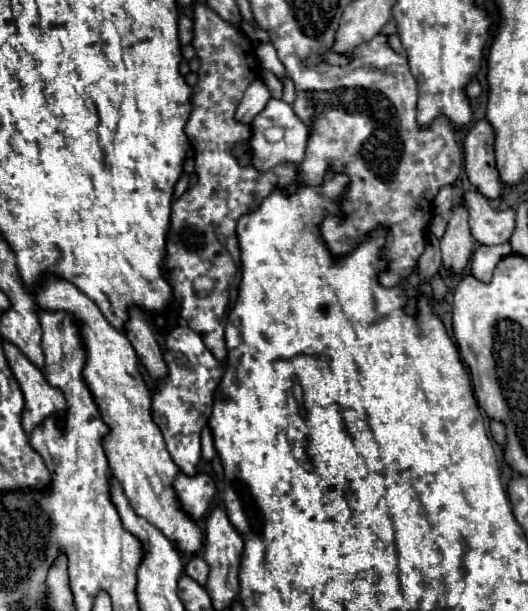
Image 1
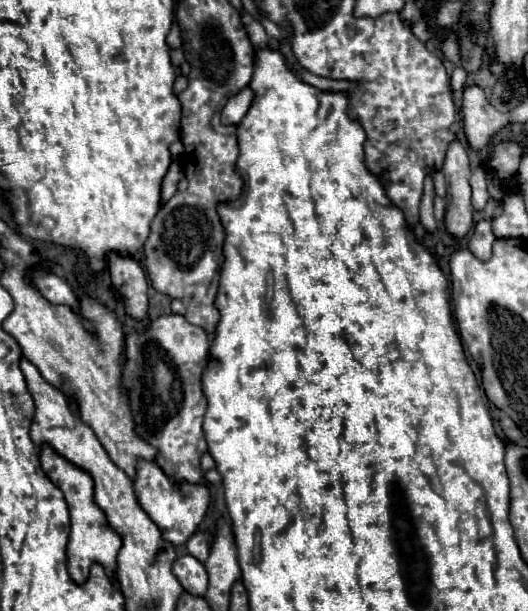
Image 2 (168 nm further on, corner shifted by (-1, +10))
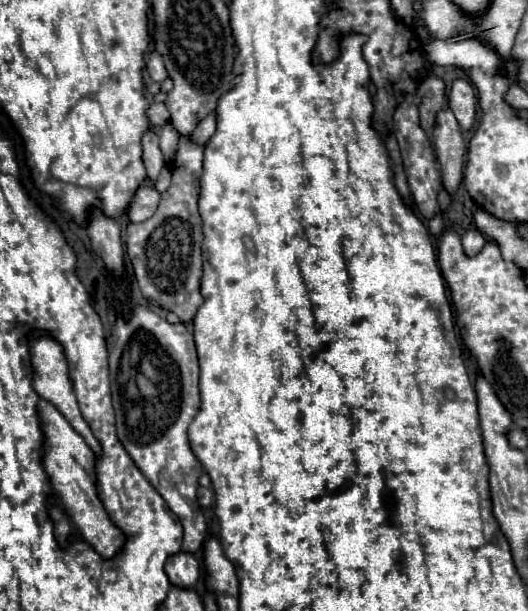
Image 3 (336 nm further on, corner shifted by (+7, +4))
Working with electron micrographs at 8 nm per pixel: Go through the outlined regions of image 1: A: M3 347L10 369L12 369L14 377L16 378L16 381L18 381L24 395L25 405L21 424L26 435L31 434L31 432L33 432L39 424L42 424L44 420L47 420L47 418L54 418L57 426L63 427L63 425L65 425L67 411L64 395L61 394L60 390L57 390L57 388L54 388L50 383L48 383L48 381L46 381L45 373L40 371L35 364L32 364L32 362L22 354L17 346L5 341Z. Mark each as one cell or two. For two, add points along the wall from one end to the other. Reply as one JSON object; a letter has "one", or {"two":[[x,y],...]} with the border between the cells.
{"A":"one"}

